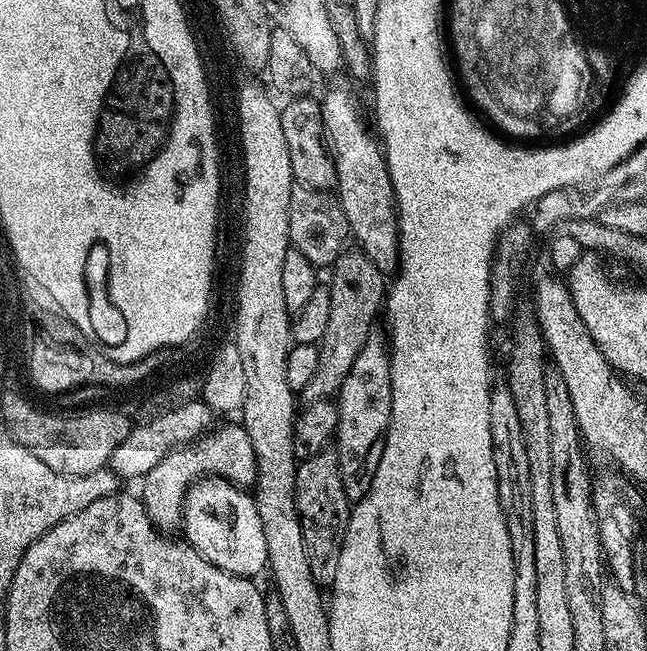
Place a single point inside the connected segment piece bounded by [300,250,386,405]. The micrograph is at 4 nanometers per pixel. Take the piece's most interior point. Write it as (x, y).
(358, 290)

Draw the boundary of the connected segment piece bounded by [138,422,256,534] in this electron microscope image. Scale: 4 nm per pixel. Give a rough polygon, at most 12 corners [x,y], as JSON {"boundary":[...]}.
{"boundary":[[243,423],[176,448],[143,476],[150,522],[181,527],[188,488],[211,474],[255,485]]}

